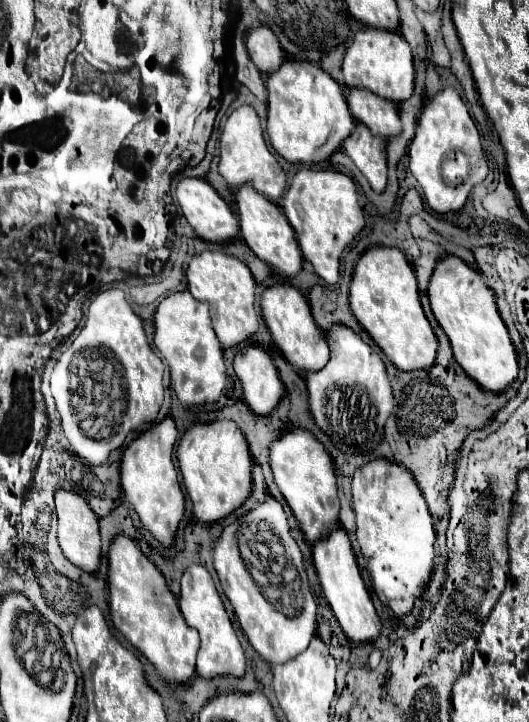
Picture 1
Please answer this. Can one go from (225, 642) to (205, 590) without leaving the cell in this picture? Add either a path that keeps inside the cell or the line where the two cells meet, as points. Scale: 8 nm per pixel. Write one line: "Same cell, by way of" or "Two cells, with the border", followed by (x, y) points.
Same cell, by way of (220, 613)

